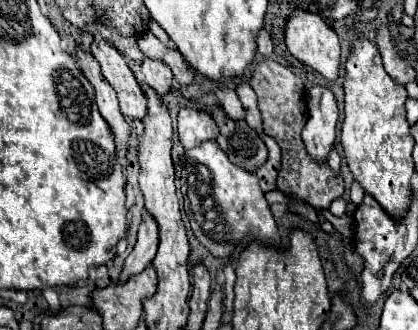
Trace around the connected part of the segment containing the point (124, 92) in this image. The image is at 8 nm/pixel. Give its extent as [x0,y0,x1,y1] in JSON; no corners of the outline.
[90,40,146,120]

